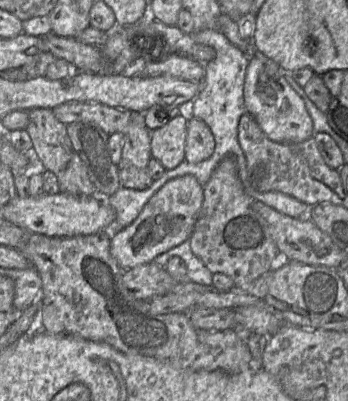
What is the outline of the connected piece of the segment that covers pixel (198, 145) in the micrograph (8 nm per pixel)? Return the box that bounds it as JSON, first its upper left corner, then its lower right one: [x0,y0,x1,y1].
[185,117,214,164]

